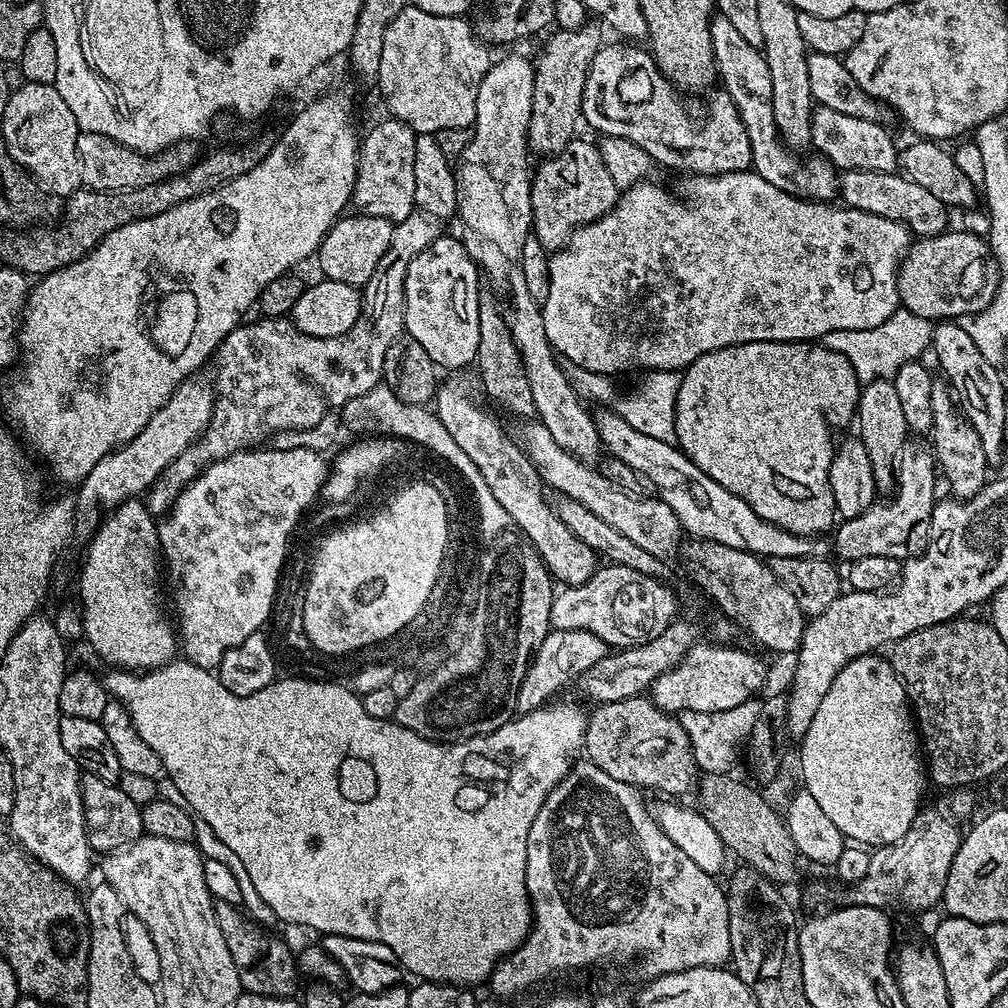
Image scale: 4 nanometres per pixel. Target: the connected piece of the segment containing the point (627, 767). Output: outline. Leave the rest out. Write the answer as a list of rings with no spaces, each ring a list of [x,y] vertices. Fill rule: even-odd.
[[[647,695],[631,696],[591,709],[584,731],[583,751],[598,770],[606,770],[618,782],[634,784],[641,790],[657,788],[668,798],[682,798],[698,784],[696,759],[686,730],[679,719],[652,703]]]

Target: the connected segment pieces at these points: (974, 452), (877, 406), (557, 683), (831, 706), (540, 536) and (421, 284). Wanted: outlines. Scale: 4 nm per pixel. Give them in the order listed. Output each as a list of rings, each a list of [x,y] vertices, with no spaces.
[[[933,383],[930,390],[930,410],[934,410],[932,430],[930,433],[931,451],[938,465],[939,475],[948,483],[948,488],[957,500],[968,500],[978,490],[982,490],[990,479],[990,465],[986,454],[982,451],[982,442],[974,430],[974,426],[958,407],[954,393],[947,383]]]
[[[889,379],[874,380],[861,387],[859,406],[856,415],[856,432],[858,439],[866,447],[867,457],[870,458],[871,470],[877,491],[891,493],[895,489],[896,469],[900,451],[908,442],[909,431],[906,418],[903,417],[902,402],[898,392]]]
[[[586,630],[549,631],[548,636],[535,649],[534,659],[529,663],[526,674],[518,686],[515,711],[523,714],[544,707],[555,697],[552,695],[559,688],[566,687],[571,680],[573,683],[583,672],[590,670],[590,666],[594,666],[598,658],[607,656],[609,651],[610,646],[602,642],[602,638],[598,638],[593,632]]]
[[[873,654],[854,658],[854,662],[846,665],[836,675],[834,682],[830,682],[830,690],[826,690],[826,698],[822,698],[818,710],[814,713],[814,720],[810,722],[810,728],[806,730],[804,736],[799,737],[798,744],[800,744],[800,776],[804,779],[803,791],[814,794],[820,809],[830,817],[830,822],[834,822],[834,826],[838,826],[838,830],[849,841],[878,849],[885,844],[898,842],[916,823],[916,817],[922,808],[920,799],[924,796],[924,780],[926,784],[926,761],[922,751],[922,741],[914,723],[913,713],[910,711],[908,695],[904,692],[904,684],[900,681],[900,676],[892,669],[891,659],[884,657],[883,660],[880,654]]]
[[[444,384],[437,387],[434,399],[434,411],[446,430],[463,451],[481,471],[494,497],[512,519],[512,524],[527,536],[534,546],[540,545],[540,551],[547,557],[551,575],[561,585],[585,584],[598,567],[598,554],[582,538],[570,534],[570,526],[562,522],[555,514],[553,505],[544,501],[540,493],[542,481],[536,475],[536,468],[528,461],[523,447],[515,439],[507,440],[496,420],[488,412],[483,412],[472,401],[468,388],[464,384]]]
[[[437,235],[436,240],[410,262],[405,278],[404,332],[418,342],[441,369],[464,368],[467,364],[469,367],[475,361],[481,291],[482,280],[476,264],[455,235]]]

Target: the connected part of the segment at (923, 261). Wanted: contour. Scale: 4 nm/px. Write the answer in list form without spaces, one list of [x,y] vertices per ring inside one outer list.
[[[945,230],[939,236],[917,239],[909,247],[900,269],[900,303],[905,309],[931,322],[944,322],[949,318],[968,318],[988,308],[1000,285],[1000,268],[992,257],[985,237],[965,230]]]

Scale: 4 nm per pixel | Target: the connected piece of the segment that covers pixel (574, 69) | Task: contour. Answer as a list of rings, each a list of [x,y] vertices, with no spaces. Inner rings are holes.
[[[592,22],[585,23],[583,28],[556,30],[553,33],[533,63],[534,94],[528,123],[529,151],[533,155],[542,154],[544,158],[560,153],[575,139],[576,126],[582,120],[581,98],[586,74],[594,54],[602,47],[600,32]]]

